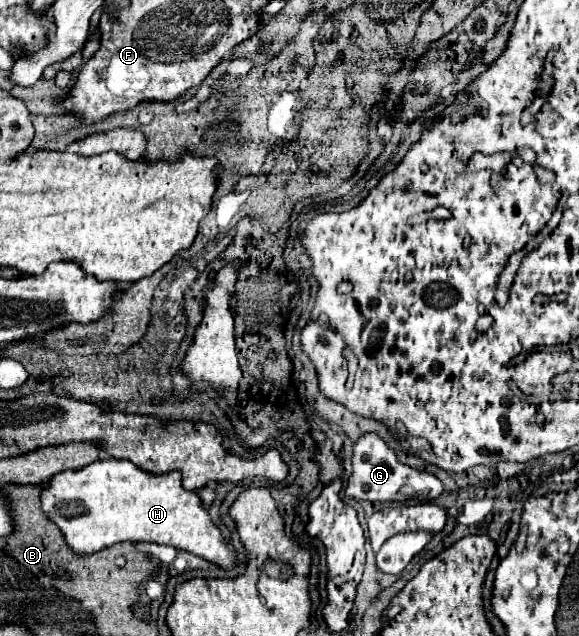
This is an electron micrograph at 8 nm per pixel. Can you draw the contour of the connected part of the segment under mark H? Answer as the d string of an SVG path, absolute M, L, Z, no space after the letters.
M116 458L96 460L78 470L58 472L44 488L42 510L48 514L48 518L52 518L60 526L64 538L68 540L68 546L72 546L76 554L94 554L112 544L130 540L130 542L168 544L178 550L186 550L194 556L200 556L208 562L214 562L224 570L232 570L238 564L236 550L226 542L222 530L214 524L208 510L202 506L202 498L198 496L198 492L184 490L182 474L178 470L172 470L168 474L150 474L128 460L116 460Z

